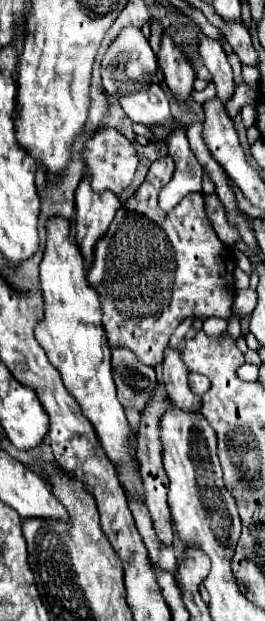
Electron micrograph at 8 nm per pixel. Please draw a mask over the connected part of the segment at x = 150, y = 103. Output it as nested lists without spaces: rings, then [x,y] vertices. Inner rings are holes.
[[[131,26],[125,28],[117,36],[117,40],[111,44],[107,54],[103,56],[101,66],[103,66],[101,78],[103,78],[103,86],[105,86],[107,94],[113,96],[115,100],[119,100],[119,104],[123,106],[125,114],[129,116],[129,120],[133,124],[143,124],[147,128],[155,128],[155,126],[175,122],[175,118],[171,114],[169,98],[163,92],[163,88],[159,86],[159,80],[155,76],[155,70],[157,70],[155,54],[141,30],[131,28]]]

